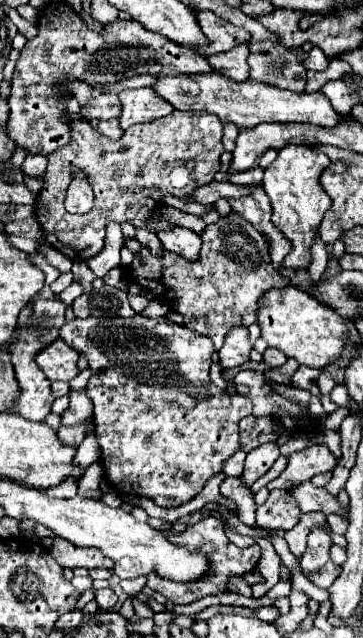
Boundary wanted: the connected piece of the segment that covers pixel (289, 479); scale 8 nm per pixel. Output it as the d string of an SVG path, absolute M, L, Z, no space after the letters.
M315 442L301 452L289 454L287 468L273 482L269 482L267 488L269 490L275 490L275 488L293 490L293 488L301 486L303 482L309 482L315 474L333 470L335 464L337 464L337 460L331 454L331 450L325 444Z

